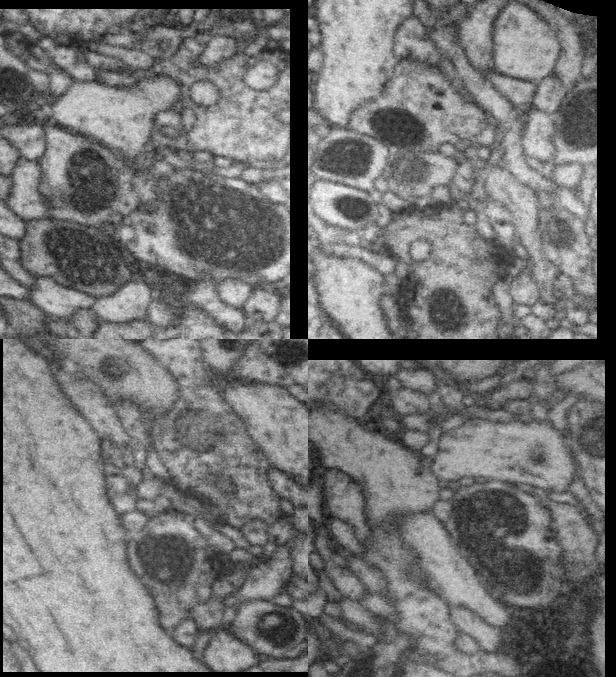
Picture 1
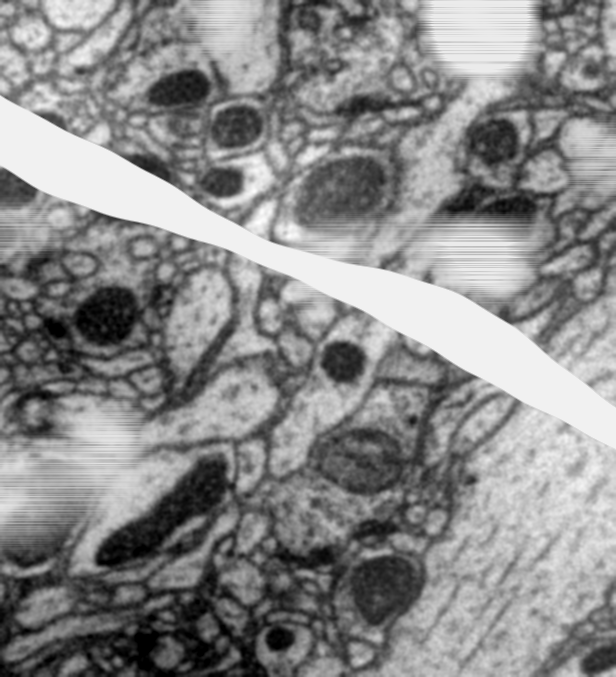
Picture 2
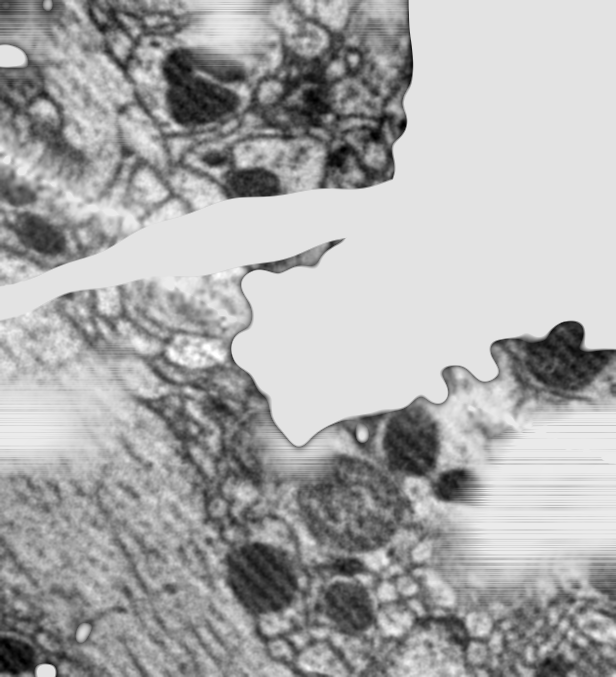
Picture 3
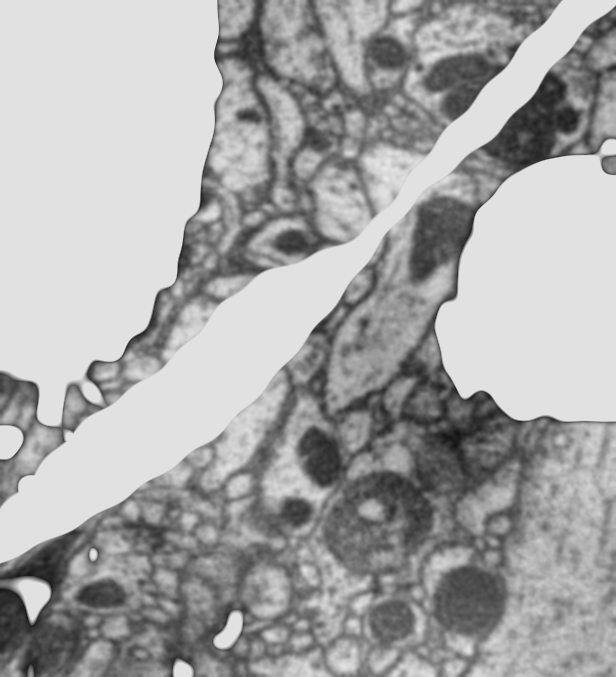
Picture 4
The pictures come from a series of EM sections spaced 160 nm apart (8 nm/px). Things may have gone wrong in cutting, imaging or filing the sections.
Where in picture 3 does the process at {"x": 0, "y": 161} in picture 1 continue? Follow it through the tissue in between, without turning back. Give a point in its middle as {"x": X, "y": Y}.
{"x": 146, "y": 186}

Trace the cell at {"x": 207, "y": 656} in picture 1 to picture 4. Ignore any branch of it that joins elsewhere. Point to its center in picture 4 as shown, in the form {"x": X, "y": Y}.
{"x": 413, "y": 673}

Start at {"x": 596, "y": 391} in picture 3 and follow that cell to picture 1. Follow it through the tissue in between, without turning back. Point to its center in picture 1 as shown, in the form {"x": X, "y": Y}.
{"x": 448, "y": 303}

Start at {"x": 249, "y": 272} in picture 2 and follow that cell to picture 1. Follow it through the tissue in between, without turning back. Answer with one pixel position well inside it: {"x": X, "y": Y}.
{"x": 314, "y": 370}

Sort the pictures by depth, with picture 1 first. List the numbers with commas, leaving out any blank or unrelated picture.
1, 2, 3, 4

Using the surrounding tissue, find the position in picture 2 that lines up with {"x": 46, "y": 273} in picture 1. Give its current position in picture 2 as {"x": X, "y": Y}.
{"x": 544, "y": 239}

